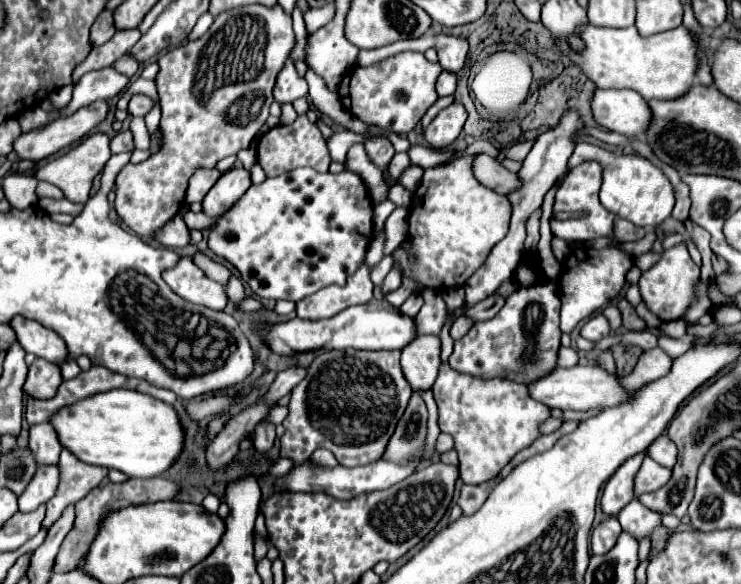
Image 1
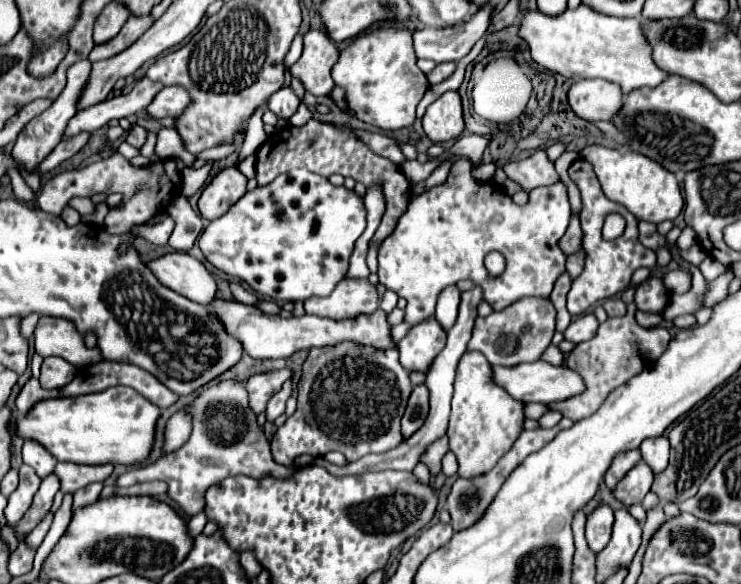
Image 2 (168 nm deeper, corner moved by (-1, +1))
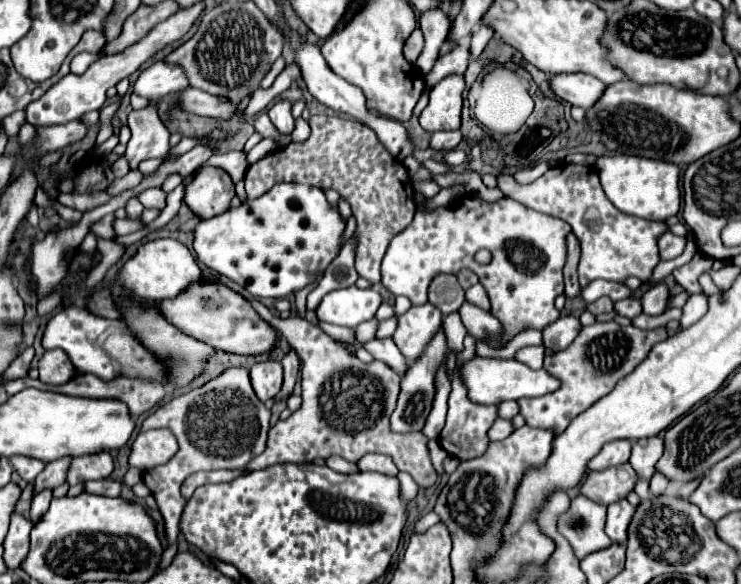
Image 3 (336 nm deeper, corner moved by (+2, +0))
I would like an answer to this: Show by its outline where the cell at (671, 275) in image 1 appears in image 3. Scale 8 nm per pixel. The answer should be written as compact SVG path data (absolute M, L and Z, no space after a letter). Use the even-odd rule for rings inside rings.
M632 295L632 297L626 297L626 299L622 299L622 301L616 301L616 303L614 303L614 309L616 309L620 315L624 315L624 317L634 319L634 317L638 317L638 315L642 313L642 301L640 301L638 295Z

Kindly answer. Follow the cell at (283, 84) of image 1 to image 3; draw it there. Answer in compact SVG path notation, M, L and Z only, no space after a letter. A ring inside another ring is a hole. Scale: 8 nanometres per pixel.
M282 99L282 101L278 101L278 103L274 103L272 107L270 107L270 111L268 111L268 115L270 115L270 119L272 119L272 123L278 127L278 131L282 131L282 133L292 133L292 129L294 129L294 117L292 117L292 105L286 101L286 99Z

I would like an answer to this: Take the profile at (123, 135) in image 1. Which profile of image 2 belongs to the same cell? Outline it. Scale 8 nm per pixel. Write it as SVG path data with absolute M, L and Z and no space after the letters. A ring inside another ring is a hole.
M133 124L131 132L125 136L125 140L131 144L131 146L143 146L145 140L147 140L147 130L139 124Z

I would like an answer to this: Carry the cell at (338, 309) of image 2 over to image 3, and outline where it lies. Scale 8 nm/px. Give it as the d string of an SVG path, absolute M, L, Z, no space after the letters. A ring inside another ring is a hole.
M356 285L346 289L330 291L318 305L316 315L320 321L342 325L342 327L358 327L364 321L370 321L382 297L376 289L358 289Z

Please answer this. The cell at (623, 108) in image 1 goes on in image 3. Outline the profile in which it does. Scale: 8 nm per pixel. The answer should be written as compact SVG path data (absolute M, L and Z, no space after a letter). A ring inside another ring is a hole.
M570 73L570 75L554 75L550 81L554 93L568 101L572 107L590 109L600 97L606 85L588 73Z

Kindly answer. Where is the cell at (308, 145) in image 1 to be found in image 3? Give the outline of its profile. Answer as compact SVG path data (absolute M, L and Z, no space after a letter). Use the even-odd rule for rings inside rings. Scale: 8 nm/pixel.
M312 115L310 137L302 143L290 143L274 153L266 155L246 171L246 195L256 199L264 195L274 183L296 181L310 183L318 189L336 189L352 205L352 213L358 221L358 255L356 271L374 285L380 283L380 261L386 253L390 239L410 225L414 219L414 187L412 179L396 157L392 157L380 143L376 133L356 119Z

